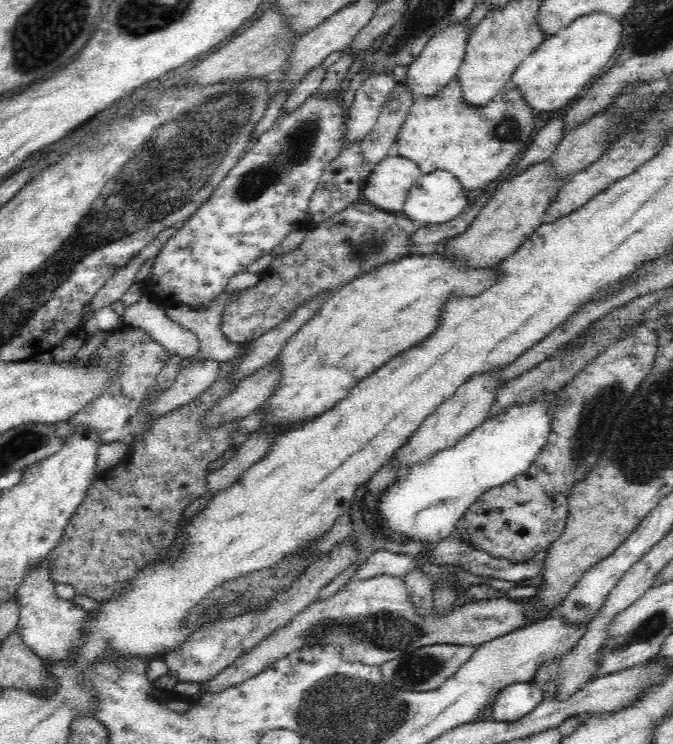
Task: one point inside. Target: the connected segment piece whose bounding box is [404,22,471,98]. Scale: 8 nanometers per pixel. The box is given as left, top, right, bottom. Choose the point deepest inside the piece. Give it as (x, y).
(437, 64)

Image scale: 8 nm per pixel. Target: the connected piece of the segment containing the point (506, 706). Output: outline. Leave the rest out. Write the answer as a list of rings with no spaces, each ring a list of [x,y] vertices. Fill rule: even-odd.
[[[532,681],[510,683],[495,696],[490,716],[496,722],[514,722],[530,714],[544,699],[542,688]]]

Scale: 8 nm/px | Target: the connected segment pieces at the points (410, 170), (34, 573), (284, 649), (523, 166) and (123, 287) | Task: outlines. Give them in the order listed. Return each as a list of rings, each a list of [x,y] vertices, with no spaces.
[[[387,156],[369,169],[362,185],[361,199],[382,211],[400,214],[409,190],[422,175],[412,161]]]
[[[46,564],[24,573],[24,582],[16,594],[20,613],[15,632],[42,660],[52,661],[52,664],[69,662],[69,668],[72,668],[72,662],[76,662],[76,658],[82,654],[84,642],[90,636],[90,613],[56,595]]]
[[[380,575],[366,580],[349,580],[339,591],[329,596],[325,600],[312,601],[300,614],[296,614],[294,618],[288,622],[286,626],[276,630],[266,640],[262,640],[256,648],[244,653],[242,657],[234,661],[230,666],[227,666],[220,674],[208,680],[208,682],[200,683],[200,694],[202,693],[219,693],[225,688],[230,688],[235,684],[240,684],[253,675],[260,674],[265,667],[268,667],[276,659],[287,655],[290,651],[297,650],[298,647],[311,645],[312,643],[340,643],[342,645],[342,655],[346,659],[352,659],[356,662],[362,662],[368,666],[380,666],[384,662],[388,662],[402,653],[414,652],[416,649],[441,644],[452,644],[460,646],[478,646],[486,642],[490,642],[495,638],[504,636],[513,630],[516,630],[525,625],[533,625],[538,621],[542,621],[544,617],[548,617],[549,612],[545,612],[538,603],[536,597],[510,599],[508,597],[500,597],[498,600],[476,600],[474,604],[464,604],[458,610],[452,610],[446,616],[432,616],[432,618],[422,618],[420,610],[416,610],[416,606],[411,601],[411,595],[404,584],[402,576]]]
[[[562,110],[560,114],[552,117],[549,122],[541,128],[538,134],[532,139],[532,142],[526,146],[523,151],[521,159],[518,161],[518,166],[515,166],[516,170],[513,170],[509,177],[504,181],[519,175],[522,171],[529,169],[529,166],[538,164],[539,162],[548,159],[552,154],[554,148],[560,143],[566,136],[564,126],[564,113]]]
[[[185,223],[170,226],[166,230],[162,230],[156,238],[148,246],[145,246],[140,252],[132,259],[122,270],[119,270],[108,282],[105,282],[104,286],[94,293],[94,296],[90,299],[90,312],[96,312],[101,308],[111,306],[114,302],[118,301],[120,297],[128,291],[132,286],[135,286],[135,274],[140,270],[140,266],[154,258],[157,255],[162,246],[164,246],[167,240],[174,235],[177,230]]]

